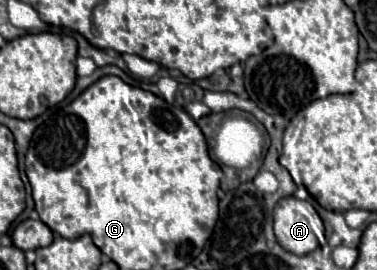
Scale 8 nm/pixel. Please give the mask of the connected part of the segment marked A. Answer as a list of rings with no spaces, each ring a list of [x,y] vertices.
[[[294,196],[276,204],[273,230],[280,246],[292,254],[308,254],[327,244],[325,227],[317,211],[308,201]]]

